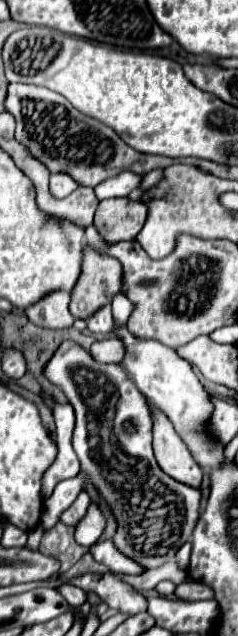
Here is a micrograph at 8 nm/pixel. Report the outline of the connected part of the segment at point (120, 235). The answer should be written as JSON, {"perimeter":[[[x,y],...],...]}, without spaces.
{"perimeter":[[[128,197],[104,199],[94,215],[94,225],[110,243],[134,239],[148,219],[148,207]]]}

